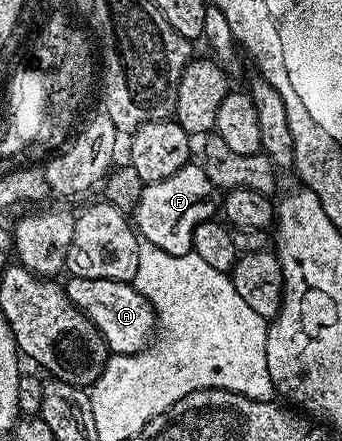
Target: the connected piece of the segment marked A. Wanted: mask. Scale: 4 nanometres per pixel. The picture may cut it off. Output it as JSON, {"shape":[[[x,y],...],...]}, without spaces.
{"shape":[[[71,275],[65,283],[69,301],[97,325],[103,340],[107,342],[107,350],[115,357],[134,357],[138,351],[144,350],[152,342],[157,331],[155,310],[151,303],[131,283],[121,281],[105,281],[93,277],[77,277]]]}

